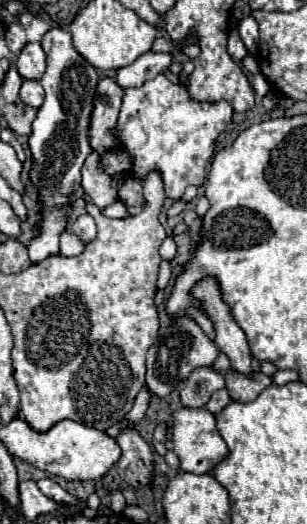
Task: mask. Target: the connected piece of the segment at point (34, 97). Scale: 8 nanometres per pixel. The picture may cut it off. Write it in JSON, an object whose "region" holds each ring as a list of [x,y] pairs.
{"region":[[[24,80],[22,88],[20,88],[20,98],[28,104],[38,108],[44,102],[44,88],[38,80]]]}

